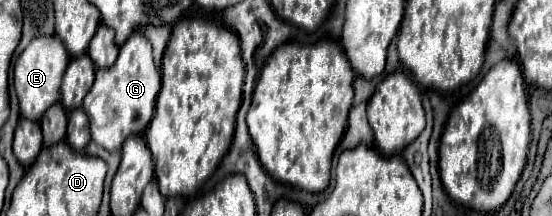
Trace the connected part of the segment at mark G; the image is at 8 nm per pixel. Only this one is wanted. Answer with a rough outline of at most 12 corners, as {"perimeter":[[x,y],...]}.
{"perimeter":[[141,31],[85,95],[93,141],[117,151],[153,117],[161,71]]}

